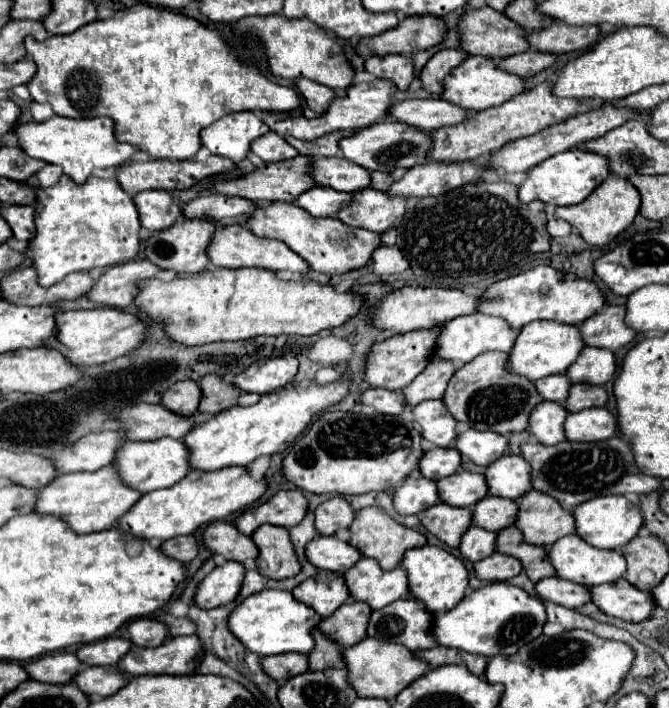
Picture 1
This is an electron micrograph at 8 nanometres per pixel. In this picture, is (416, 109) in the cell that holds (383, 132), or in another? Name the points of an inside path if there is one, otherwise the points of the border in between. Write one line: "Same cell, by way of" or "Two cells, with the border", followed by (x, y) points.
Two cells, with the border (389, 118), (396, 120), (396, 123), (408, 124), (408, 127), (419, 128), (419, 130), (424, 130), (425, 132), (429, 133)

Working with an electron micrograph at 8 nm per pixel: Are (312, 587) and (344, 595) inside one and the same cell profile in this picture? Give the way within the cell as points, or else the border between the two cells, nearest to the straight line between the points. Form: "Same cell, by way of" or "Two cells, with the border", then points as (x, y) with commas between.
Same cell, by way of (313, 593)

